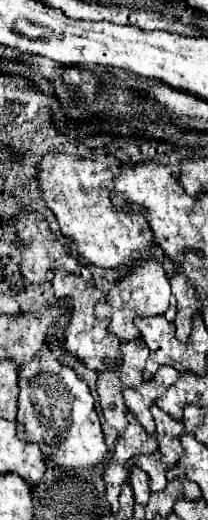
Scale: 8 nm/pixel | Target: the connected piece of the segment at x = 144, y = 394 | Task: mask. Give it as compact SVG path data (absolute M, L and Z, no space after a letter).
M162 367L152 381L142 383L138 389L124 389L126 407L132 411L132 415L140 421L140 425L150 437L156 435L156 425L150 407L156 403L158 397L162 397L170 389L170 385L178 379L178 375L180 373L174 367Z

